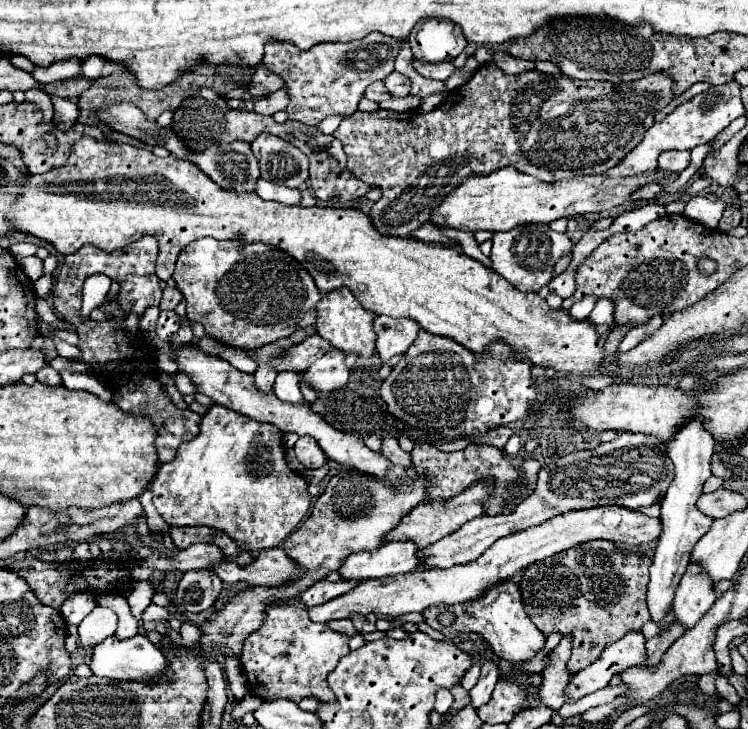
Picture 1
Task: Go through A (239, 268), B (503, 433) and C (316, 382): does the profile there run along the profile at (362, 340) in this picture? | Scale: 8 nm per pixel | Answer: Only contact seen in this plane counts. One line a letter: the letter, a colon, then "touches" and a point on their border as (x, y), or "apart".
A: touches (315, 310)
B: apart
C: touches (339, 350)

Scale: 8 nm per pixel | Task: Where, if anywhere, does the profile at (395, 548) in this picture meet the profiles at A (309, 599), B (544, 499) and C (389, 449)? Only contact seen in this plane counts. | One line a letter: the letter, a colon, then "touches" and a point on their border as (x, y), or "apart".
A: touches (350, 578)
B: touches (424, 556)
C: apart

